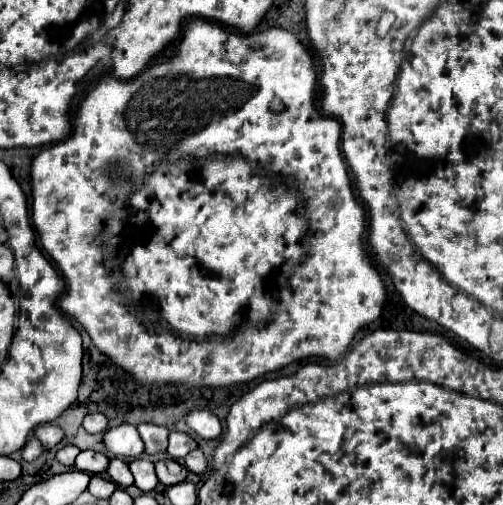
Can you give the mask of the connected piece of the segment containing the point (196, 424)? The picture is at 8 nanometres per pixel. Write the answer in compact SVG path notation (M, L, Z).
M189 410L185 414L187 426L201 438L219 438L221 436L221 424L219 418L209 410Z

